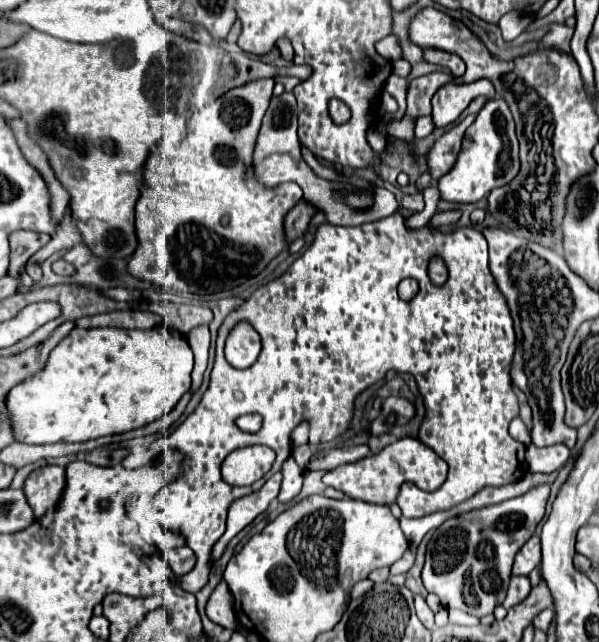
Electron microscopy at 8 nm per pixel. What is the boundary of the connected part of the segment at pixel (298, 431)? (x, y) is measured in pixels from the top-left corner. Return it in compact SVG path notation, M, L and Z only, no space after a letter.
M301 422L291 434L291 442L293 446L299 446L299 444L305 444L307 440L309 440L309 422Z

